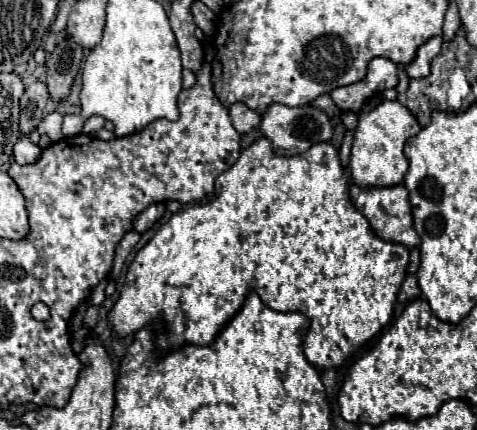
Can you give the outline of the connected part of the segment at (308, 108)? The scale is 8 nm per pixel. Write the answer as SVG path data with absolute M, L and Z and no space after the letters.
M271 105L267 109L267 113L261 119L261 131L265 137L271 139L273 143L273 151L281 157L293 157L293 155L301 155L305 153L311 145L321 143L321 141L329 141L335 133L335 127L331 123L331 117L313 107L313 105L303 105L303 107L287 107L287 105Z

